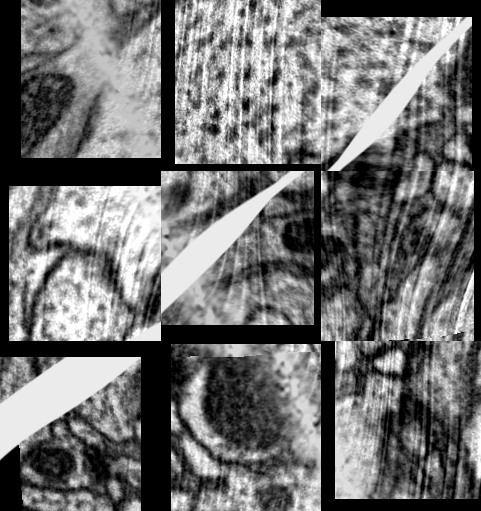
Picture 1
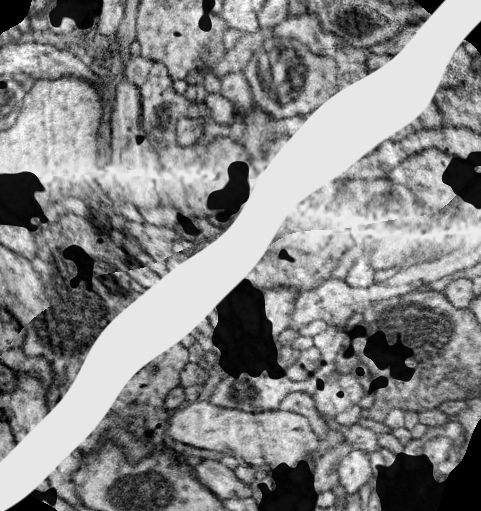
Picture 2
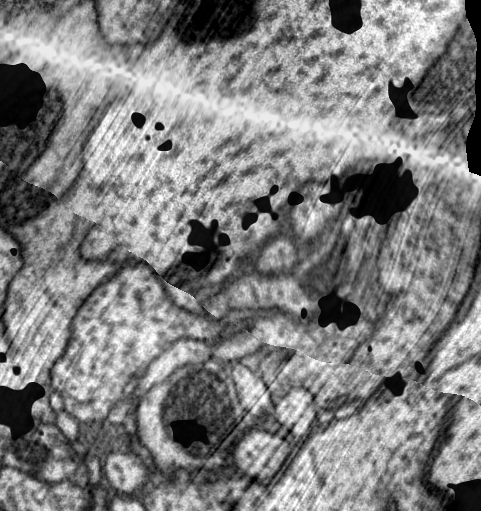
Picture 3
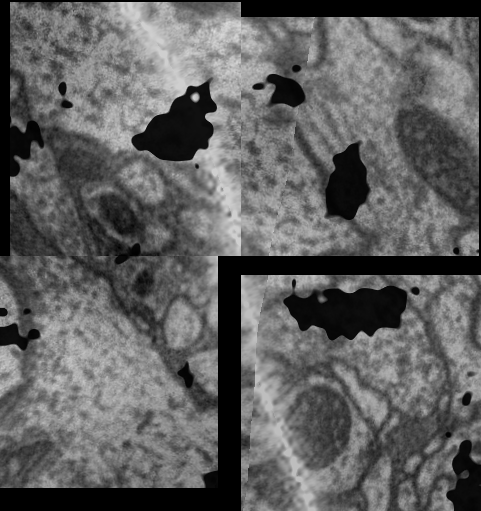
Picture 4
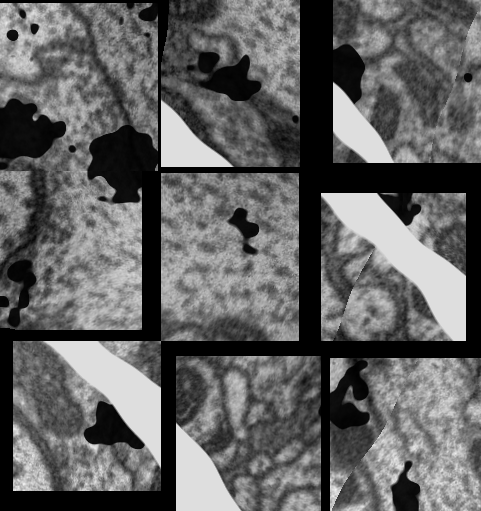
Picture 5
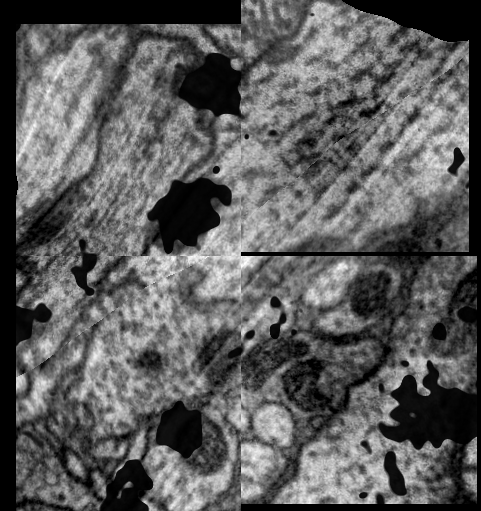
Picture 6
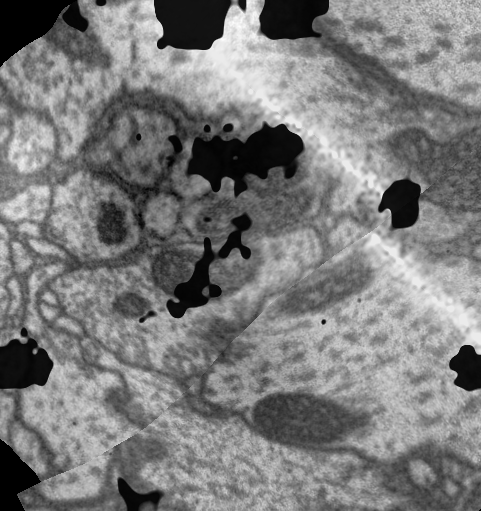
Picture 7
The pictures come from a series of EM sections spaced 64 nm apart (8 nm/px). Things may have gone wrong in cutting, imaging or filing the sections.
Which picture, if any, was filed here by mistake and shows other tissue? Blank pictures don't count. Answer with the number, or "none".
2

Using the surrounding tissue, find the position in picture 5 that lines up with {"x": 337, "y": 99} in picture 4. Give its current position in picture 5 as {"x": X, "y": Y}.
{"x": 410, "y": 419}

